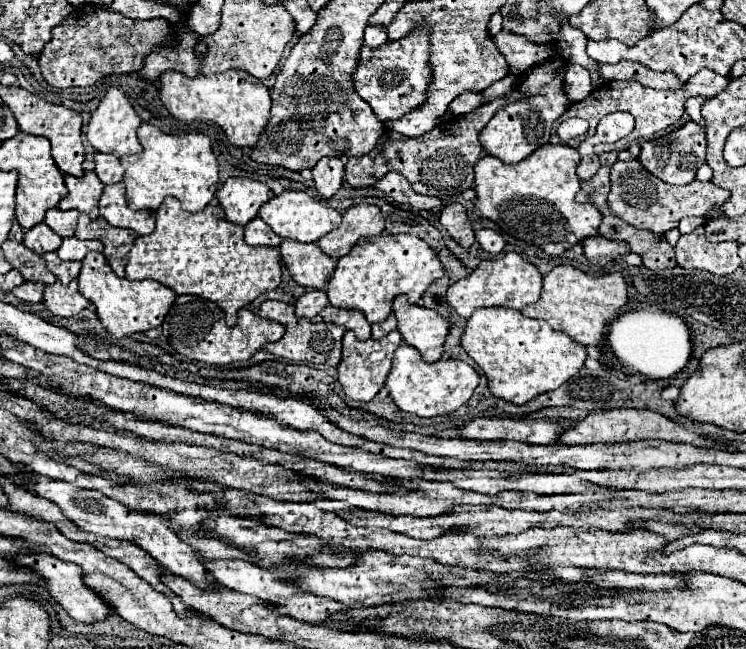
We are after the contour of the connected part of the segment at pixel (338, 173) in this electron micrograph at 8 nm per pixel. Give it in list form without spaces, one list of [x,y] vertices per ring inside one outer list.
[[[322,158],[314,168],[314,184],[320,196],[330,198],[344,182],[344,164],[340,158]]]

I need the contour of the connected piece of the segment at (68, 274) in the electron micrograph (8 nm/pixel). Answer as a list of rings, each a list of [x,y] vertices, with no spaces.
[[[44,252],[42,258],[46,260],[52,274],[64,284],[68,284],[70,280],[74,280],[80,274],[80,262],[64,262],[58,258],[56,252]]]

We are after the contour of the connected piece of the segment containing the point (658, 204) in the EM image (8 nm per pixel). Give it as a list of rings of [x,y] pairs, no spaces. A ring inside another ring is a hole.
[[[638,160],[616,162],[610,172],[612,190],[608,194],[610,212],[634,228],[644,228],[656,234],[664,234],[670,228],[676,228],[684,216],[706,216],[708,210],[716,204],[726,202],[730,196],[726,190],[714,186],[712,182],[690,182],[686,186],[672,186],[654,178]]]

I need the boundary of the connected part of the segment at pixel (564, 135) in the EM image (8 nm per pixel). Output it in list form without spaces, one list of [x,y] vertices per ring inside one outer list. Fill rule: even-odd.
[[[568,118],[568,120],[564,120],[558,126],[558,130],[556,130],[556,134],[558,134],[558,138],[562,142],[566,142],[570,138],[576,138],[580,134],[586,134],[586,132],[588,132],[588,122],[580,120],[580,118]]]

